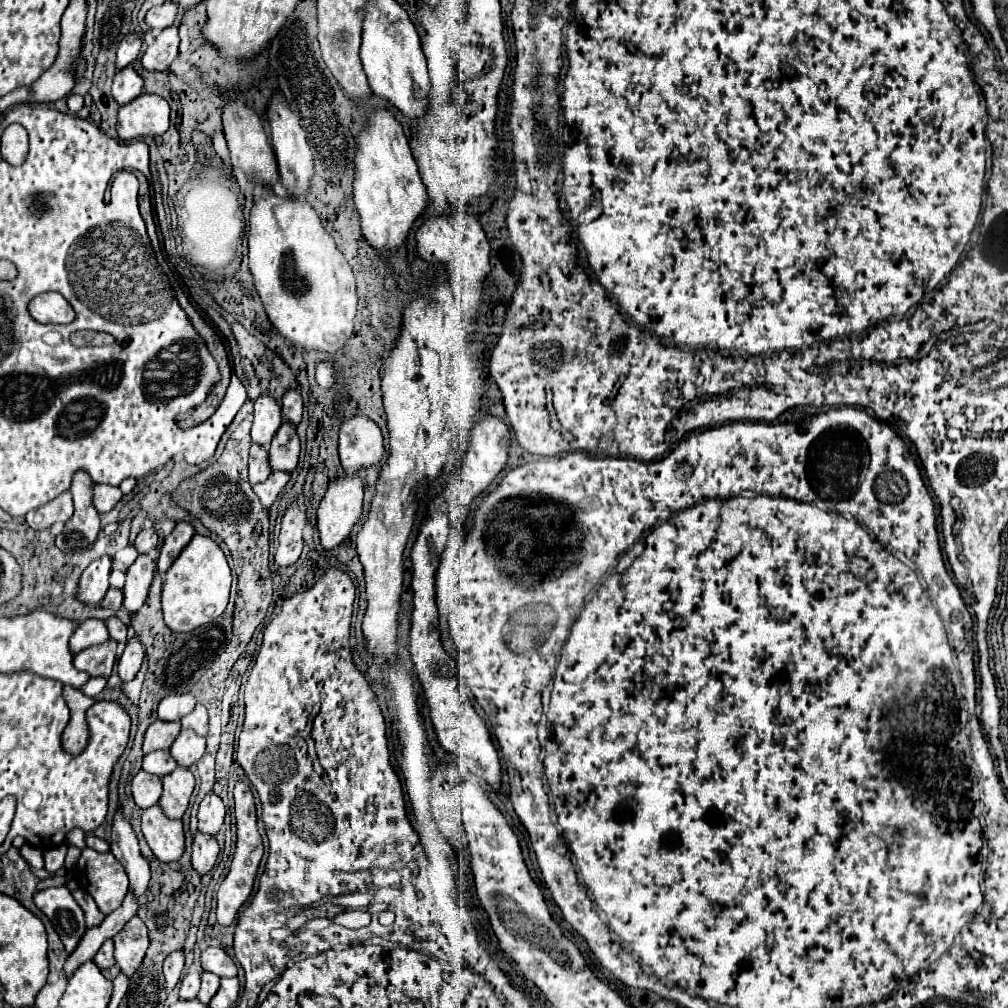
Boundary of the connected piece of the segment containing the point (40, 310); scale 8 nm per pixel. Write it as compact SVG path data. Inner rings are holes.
M42 293L28 303L30 315L38 323L72 323L74 309L60 293Z

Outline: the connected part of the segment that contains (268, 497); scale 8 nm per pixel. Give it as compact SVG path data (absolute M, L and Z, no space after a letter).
M272 471L270 479L254 485L254 491L258 493L264 509L270 509L270 505L274 503L274 499L278 497L278 493L284 489L284 485L288 483L290 473L288 471Z

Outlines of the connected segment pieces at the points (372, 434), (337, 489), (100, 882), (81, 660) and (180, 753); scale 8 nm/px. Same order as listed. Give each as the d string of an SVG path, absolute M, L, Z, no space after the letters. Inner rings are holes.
M352 417L340 427L342 469L356 473L378 465L386 455L384 437L378 425L366 417Z
M356 475L340 477L328 485L318 507L318 535L326 551L342 545L362 515L362 481Z
M84 849L74 875L78 885L94 897L102 911L118 909L128 893L126 871L110 851L98 853L94 849Z
M106 641L102 645L92 645L74 657L74 667L86 671L90 677L110 677L116 663L116 641Z
M182 729L180 735L176 737L174 745L170 747L170 755L174 757L174 761L178 765L194 765L202 755L204 755L204 747L206 747L206 739L196 735L190 729Z

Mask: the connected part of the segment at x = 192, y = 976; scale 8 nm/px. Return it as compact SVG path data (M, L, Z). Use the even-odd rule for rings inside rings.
M188 973L180 981L180 999L194 999L200 989L200 973Z

